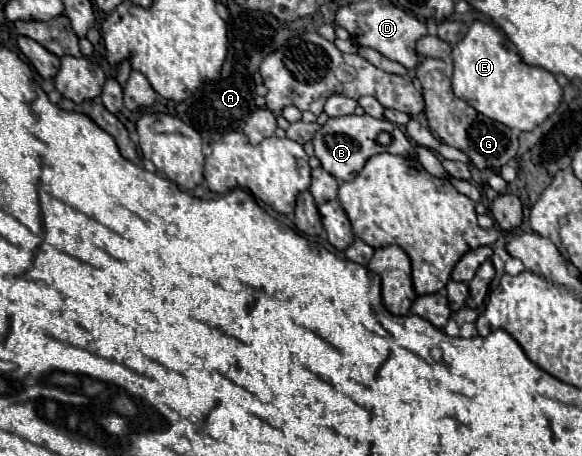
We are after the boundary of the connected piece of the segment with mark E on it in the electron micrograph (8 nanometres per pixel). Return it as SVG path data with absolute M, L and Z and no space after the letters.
M475 21L467 35L453 47L453 93L465 99L481 115L517 131L533 131L561 103L563 89L553 73L525 65L519 55L499 43L499 31Z

